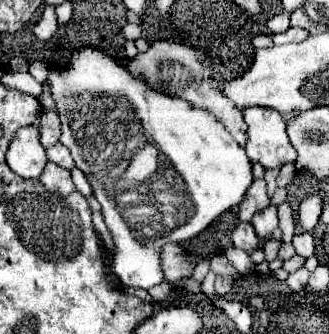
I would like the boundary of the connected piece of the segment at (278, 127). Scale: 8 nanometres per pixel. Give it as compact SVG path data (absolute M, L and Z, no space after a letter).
M246 108L242 112L248 124L246 154L252 162L264 168L280 168L296 160L296 150L292 148L282 114L268 108Z

